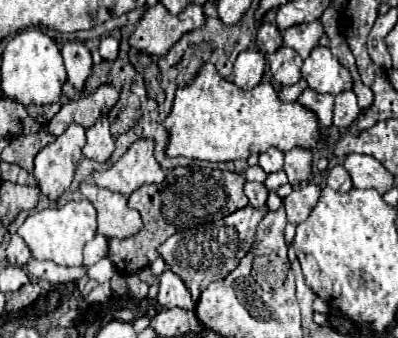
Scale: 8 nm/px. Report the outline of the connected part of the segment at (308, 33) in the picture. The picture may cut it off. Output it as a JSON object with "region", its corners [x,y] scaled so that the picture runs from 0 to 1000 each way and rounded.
{"region":[[[799,59],[779,71],[749,71],[714,95],[714,136],[744,148],[759,172],[774,172],[779,154],[804,130],[809,107],[814,107],[814,83]]]}

